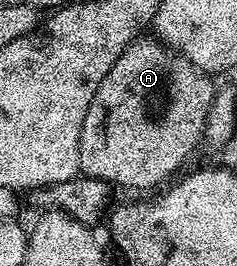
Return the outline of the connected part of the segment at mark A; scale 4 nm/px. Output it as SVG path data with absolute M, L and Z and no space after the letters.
M146 38L136 39L128 45L125 53L121 53L121 57L117 57L113 69L105 73L85 113L79 142L79 169L86 178L103 179L109 184L118 185L126 181L131 163L147 163L148 181L166 184L172 178L170 175L203 139L207 110L217 90L216 84L211 84L212 76L158 38Z

